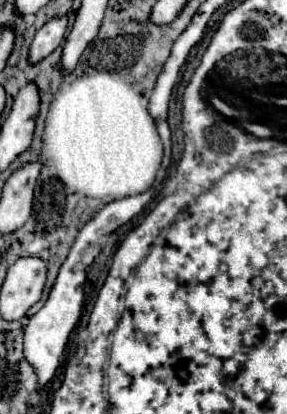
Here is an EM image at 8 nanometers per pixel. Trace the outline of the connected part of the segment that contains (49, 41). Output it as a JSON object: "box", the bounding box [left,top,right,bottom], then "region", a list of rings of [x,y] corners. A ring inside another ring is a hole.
{"box":[29,16,69,62],"region":[[[55,16],[55,20],[45,22],[45,26],[33,38],[31,52],[29,52],[31,62],[43,60],[61,44],[67,32],[67,22],[69,22],[69,16]]]}

